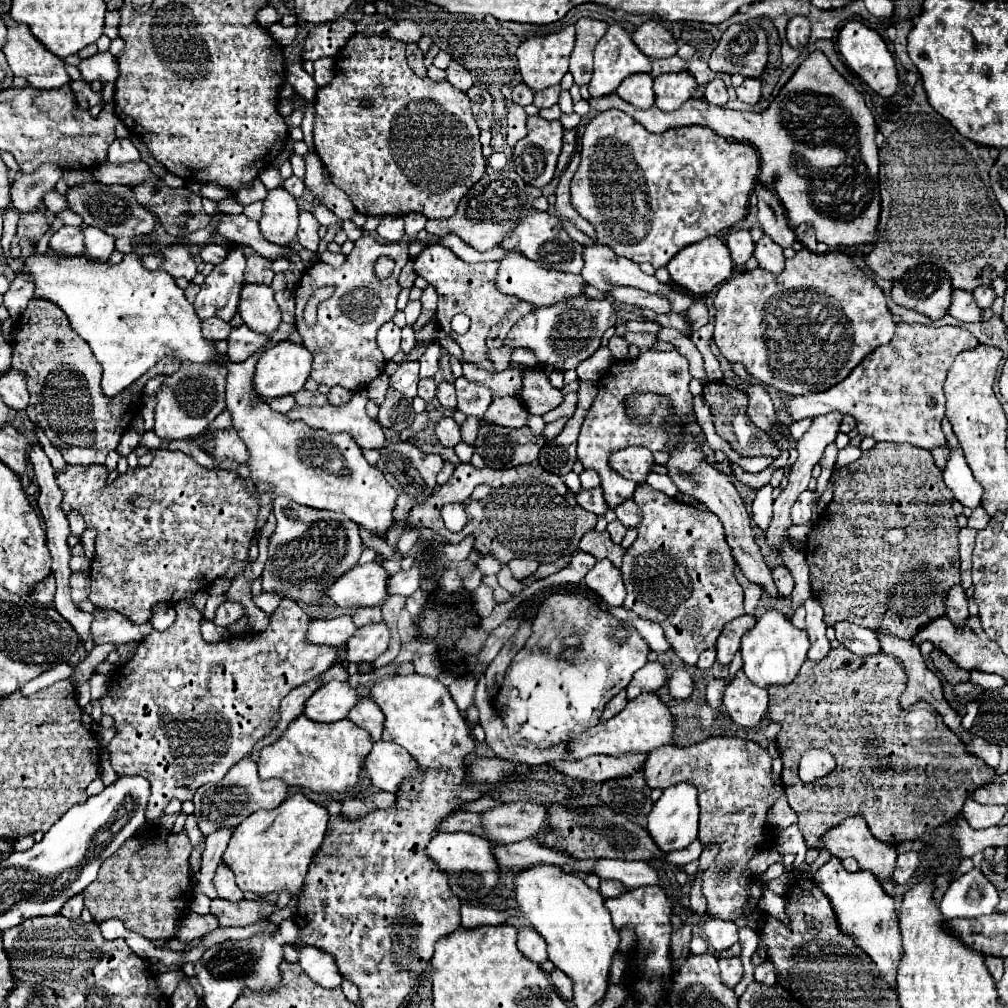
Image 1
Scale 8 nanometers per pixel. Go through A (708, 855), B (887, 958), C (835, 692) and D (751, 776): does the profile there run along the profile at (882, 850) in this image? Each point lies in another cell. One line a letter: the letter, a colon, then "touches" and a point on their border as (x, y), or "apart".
A: apart
B: touches (871, 873)
C: touches (867, 827)
D: apart

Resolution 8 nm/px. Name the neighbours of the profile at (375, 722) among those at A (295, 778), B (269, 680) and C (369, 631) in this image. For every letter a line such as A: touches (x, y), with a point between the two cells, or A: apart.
A: touches (362, 728)
B: apart
C: apart

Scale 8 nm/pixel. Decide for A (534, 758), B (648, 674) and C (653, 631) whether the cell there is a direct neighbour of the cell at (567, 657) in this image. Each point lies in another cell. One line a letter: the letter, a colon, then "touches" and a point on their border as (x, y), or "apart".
A: touches (500, 717)
B: touches (634, 673)
C: touches (633, 627)

